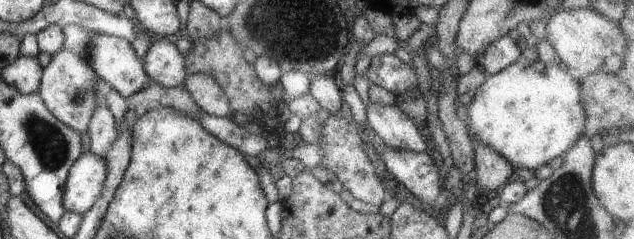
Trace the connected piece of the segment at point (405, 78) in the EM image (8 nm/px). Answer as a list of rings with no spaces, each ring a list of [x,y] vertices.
[[[395,54],[372,57],[366,77],[371,84],[380,85],[393,92],[396,96],[415,88],[419,82],[416,71],[399,60]]]

